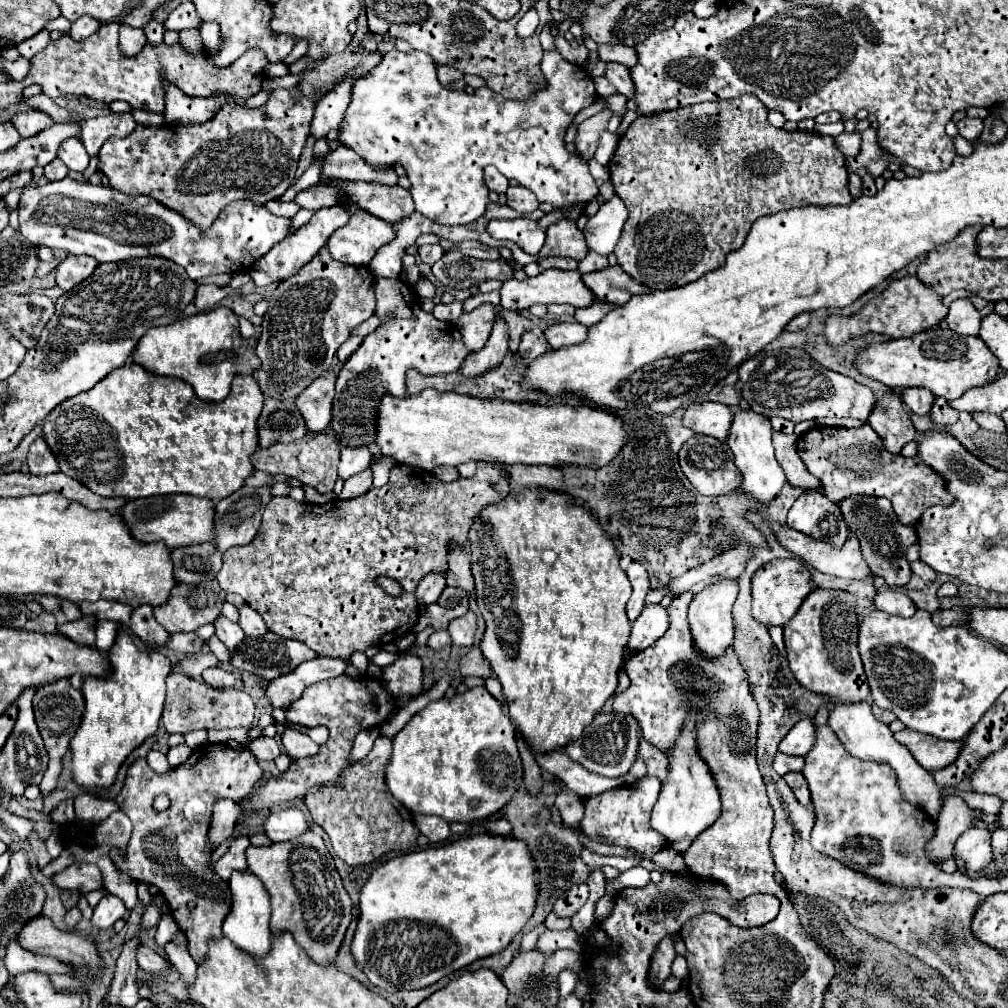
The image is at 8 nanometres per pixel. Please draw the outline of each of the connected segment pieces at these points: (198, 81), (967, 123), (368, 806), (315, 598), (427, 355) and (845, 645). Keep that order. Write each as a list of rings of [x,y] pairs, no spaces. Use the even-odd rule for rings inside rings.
[[[110,22],[104,24],[96,34],[92,34],[86,40],[74,42],[70,36],[64,34],[62,38],[50,42],[40,54],[32,58],[32,74],[24,78],[24,88],[30,84],[38,84],[42,86],[44,94],[50,96],[52,100],[68,94],[84,94],[100,102],[124,100],[138,110],[164,112],[164,90],[160,70],[184,94],[214,96],[216,90],[222,90],[246,100],[256,92],[260,92],[262,70],[266,64],[268,60],[260,54],[260,50],[248,50],[248,54],[244,54],[238,62],[234,62],[226,70],[218,70],[210,62],[210,52],[204,52],[202,56],[190,56],[184,52],[180,44],[174,46],[146,44],[138,56],[128,58],[118,50],[118,24]]]
[[[964,118],[958,122],[958,132],[970,142],[978,140],[978,132],[982,132],[982,120],[980,118]]]
[[[380,736],[374,742],[372,752],[362,760],[352,764],[340,778],[336,786],[326,786],[324,790],[312,790],[304,804],[312,820],[324,828],[332,840],[334,852],[350,866],[370,864],[388,852],[408,852],[418,844],[420,830],[414,824],[412,812],[402,806],[388,790],[384,770],[392,754],[392,740]]]
[[[396,464],[390,470],[390,482],[386,486],[378,490],[370,488],[366,494],[352,500],[330,500],[328,504],[316,506],[300,504],[288,496],[276,496],[264,510],[256,538],[250,544],[234,546],[224,554],[218,584],[224,592],[236,592],[248,606],[256,608],[268,630],[304,642],[318,656],[348,660],[352,652],[386,646],[414,628],[418,620],[406,620],[406,616],[416,616],[414,592],[420,578],[424,578],[424,572],[446,570],[448,542],[466,546],[472,516],[480,514],[482,506],[508,492],[508,480],[500,476],[496,466],[478,464],[478,472],[472,478],[460,478],[446,484],[430,472]],[[380,576],[396,580],[404,592],[400,596],[386,594],[376,582]]]
[[[376,278],[376,314],[382,326],[368,334],[360,348],[342,364],[336,376],[336,396],[332,404],[332,428],[342,446],[366,446],[378,452],[376,418],[378,404],[386,394],[406,396],[404,374],[408,368],[422,370],[422,374],[458,372],[472,352],[462,342],[456,324],[440,322],[420,308],[418,296],[402,278]]]
[[[816,588],[802,602],[800,610],[784,626],[786,656],[798,682],[812,692],[822,692],[830,702],[860,702],[870,688],[858,654],[856,596],[844,590]]]

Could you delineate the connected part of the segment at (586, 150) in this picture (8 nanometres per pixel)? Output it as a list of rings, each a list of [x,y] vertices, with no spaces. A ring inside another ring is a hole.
[[[602,110],[602,112],[598,112],[596,116],[584,120],[578,126],[576,146],[578,146],[578,152],[582,154],[582,158],[586,162],[592,160],[592,156],[594,156],[594,152],[598,148],[598,142],[600,142],[600,134],[606,130],[610,118],[612,118],[612,110]]]

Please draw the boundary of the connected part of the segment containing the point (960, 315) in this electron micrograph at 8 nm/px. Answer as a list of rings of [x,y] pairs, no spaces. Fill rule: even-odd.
[[[960,298],[950,304],[950,312],[948,312],[946,322],[958,334],[978,336],[982,316],[978,314],[978,310],[974,308],[974,304],[968,298]]]

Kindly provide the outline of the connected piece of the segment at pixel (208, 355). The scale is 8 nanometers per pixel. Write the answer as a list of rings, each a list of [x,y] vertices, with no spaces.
[[[218,306],[210,312],[198,312],[190,318],[178,320],[170,326],[148,330],[148,334],[140,340],[140,346],[136,346],[132,360],[158,376],[182,378],[194,388],[200,400],[220,402],[228,396],[236,374],[252,374],[256,366],[260,366],[254,350],[256,340],[242,338],[238,332],[238,316],[230,308]]]

